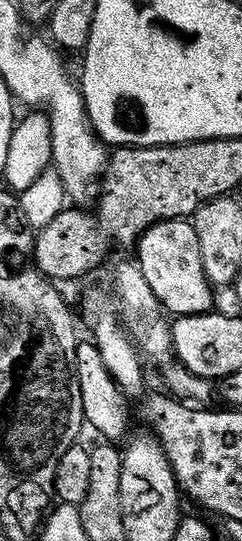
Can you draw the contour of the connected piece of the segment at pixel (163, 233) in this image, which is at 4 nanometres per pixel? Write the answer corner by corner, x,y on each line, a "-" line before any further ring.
191,219
163,220
149,226
134,245
134,260
161,308
173,317
207,312
213,307
214,285
202,270
202,250

